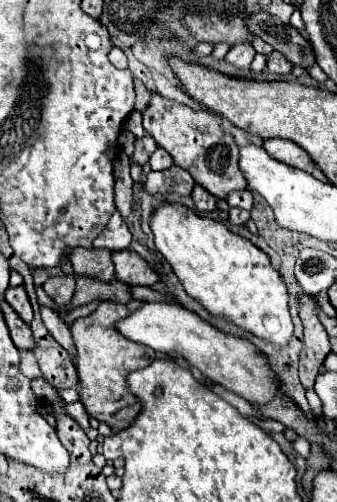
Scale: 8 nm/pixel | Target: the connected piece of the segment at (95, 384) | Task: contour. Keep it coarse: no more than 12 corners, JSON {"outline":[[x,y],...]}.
{"outline":[[100,303],[70,327],[80,401],[114,433],[142,411],[128,373],[150,347],[116,329],[132,311]]}

